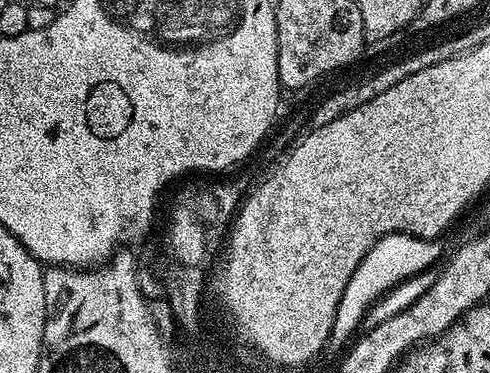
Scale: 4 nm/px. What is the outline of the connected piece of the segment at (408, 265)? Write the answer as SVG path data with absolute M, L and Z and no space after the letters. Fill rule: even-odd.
M390 233L383 236L366 253L365 258L353 271L352 278L345 285L344 294L337 305L337 314L334 316L330 339L326 348L330 353L340 354L352 340L351 335L359 325L366 320L370 308L383 295L386 295L400 282L413 277L425 270L430 270L433 263L442 255L442 240L413 236L411 233ZM351 337L351 338L350 338Z

